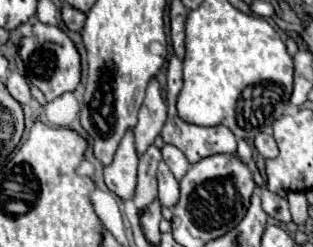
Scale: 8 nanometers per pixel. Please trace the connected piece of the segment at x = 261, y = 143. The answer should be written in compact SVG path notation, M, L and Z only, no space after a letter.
M260 132L260 134L254 138L254 146L256 146L258 154L264 156L264 158L274 158L274 156L278 154L274 138L272 138L270 134L266 134L266 132Z

